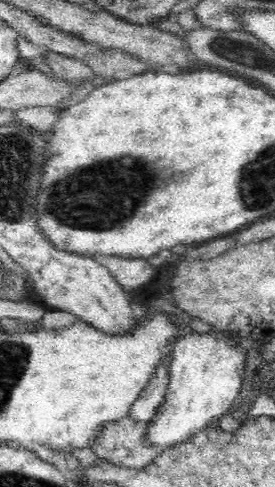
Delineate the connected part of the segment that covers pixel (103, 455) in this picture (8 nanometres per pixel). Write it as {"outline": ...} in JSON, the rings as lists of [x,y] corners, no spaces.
{"outline":[[[129,417],[105,423],[101,435],[91,443],[91,449],[100,459],[107,459],[113,465],[143,469],[165,450],[147,442],[147,427],[149,422]]]}

